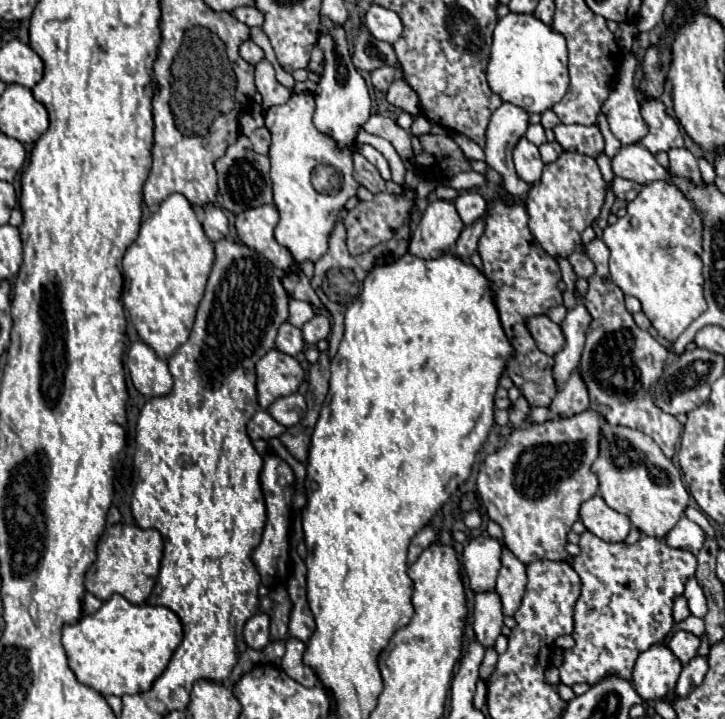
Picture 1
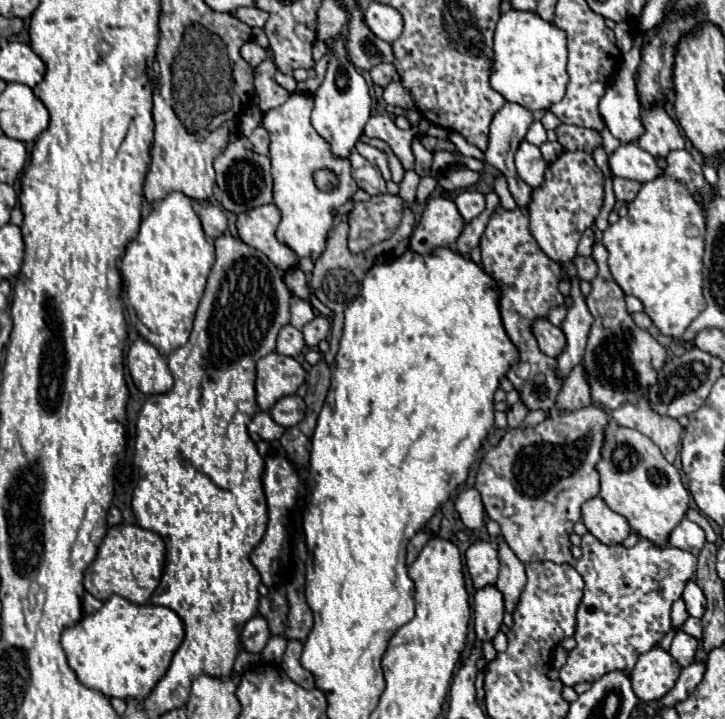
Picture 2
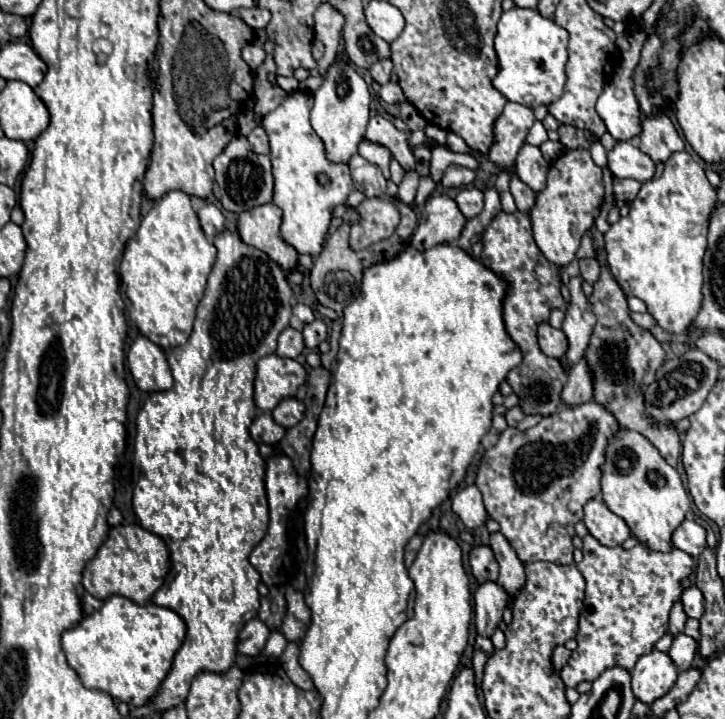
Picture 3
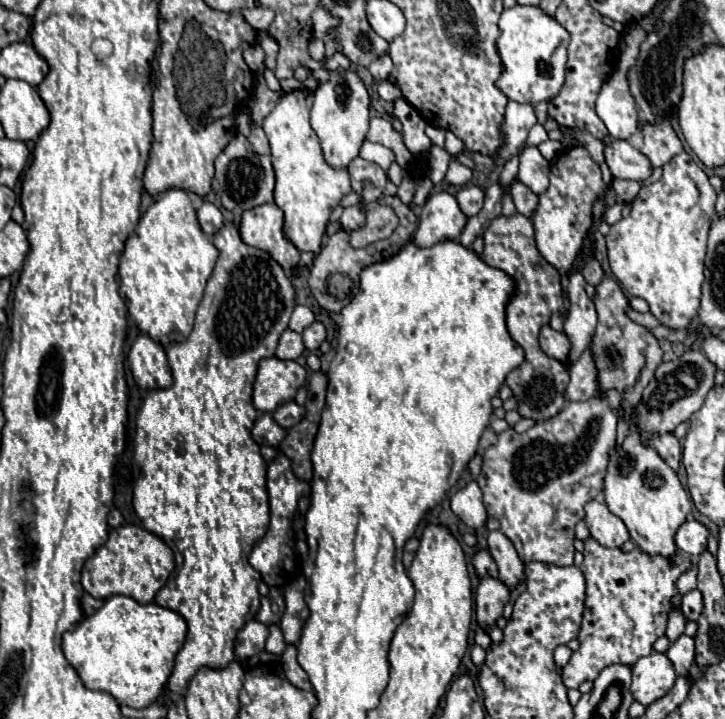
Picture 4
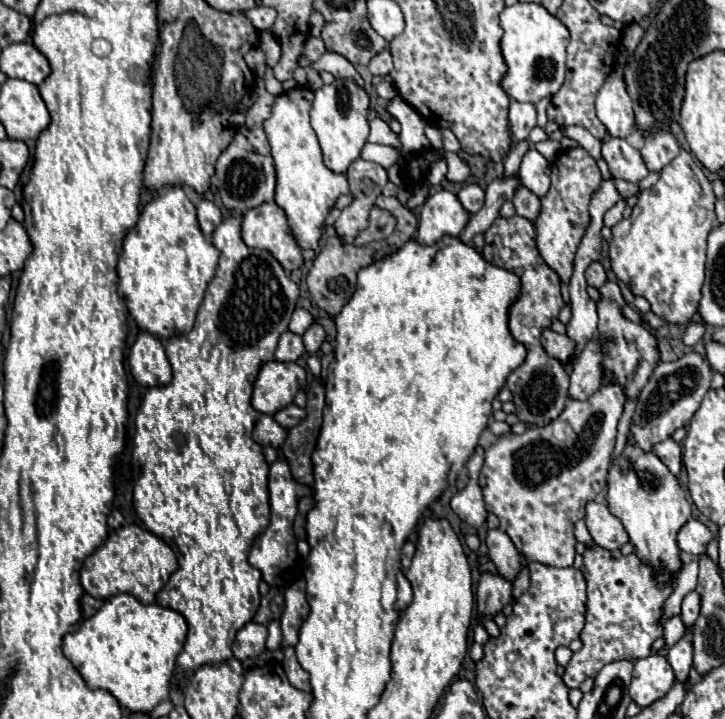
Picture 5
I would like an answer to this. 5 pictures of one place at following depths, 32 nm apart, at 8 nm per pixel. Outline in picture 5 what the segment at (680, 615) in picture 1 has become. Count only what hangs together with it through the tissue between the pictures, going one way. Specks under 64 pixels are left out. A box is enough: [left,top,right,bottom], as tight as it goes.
[658,614,686,656]

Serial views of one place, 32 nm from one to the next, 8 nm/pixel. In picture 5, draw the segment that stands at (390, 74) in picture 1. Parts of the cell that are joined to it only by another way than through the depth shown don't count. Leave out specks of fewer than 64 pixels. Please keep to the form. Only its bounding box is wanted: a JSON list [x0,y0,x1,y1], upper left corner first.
[368,50,392,76]

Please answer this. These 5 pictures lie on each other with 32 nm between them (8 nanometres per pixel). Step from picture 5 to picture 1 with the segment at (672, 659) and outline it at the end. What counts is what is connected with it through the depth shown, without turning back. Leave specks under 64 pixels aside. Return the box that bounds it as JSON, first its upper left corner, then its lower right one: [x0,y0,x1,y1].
[670,630,700,664]

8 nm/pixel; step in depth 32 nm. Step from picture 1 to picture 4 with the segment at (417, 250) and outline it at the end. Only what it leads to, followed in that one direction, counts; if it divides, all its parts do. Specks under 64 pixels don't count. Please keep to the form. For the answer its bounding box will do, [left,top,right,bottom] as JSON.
[412,192,468,248]

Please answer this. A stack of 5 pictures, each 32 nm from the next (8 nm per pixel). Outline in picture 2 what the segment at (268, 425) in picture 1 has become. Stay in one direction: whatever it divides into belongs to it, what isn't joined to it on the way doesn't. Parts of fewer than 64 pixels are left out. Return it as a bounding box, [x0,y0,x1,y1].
[248,412,284,442]

